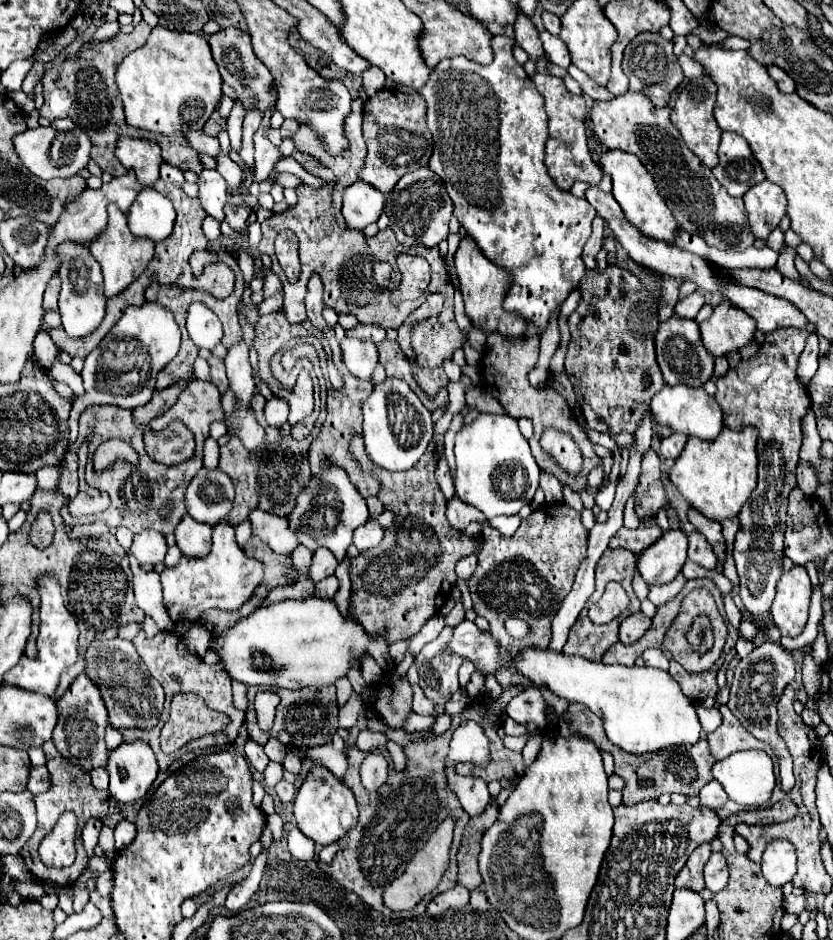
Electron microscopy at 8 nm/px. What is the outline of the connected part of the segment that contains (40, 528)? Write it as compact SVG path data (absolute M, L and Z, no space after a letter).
M38 511L32 527L30 527L30 539L34 547L48 547L48 543L52 543L52 535L54 535L54 525L52 525L52 515L48 515L48 511Z

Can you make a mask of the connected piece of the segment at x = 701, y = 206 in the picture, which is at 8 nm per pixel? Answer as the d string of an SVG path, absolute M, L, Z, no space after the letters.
M626 91L612 101L598 101L592 107L594 135L608 149L620 149L636 155L658 183L662 197L668 201L676 221L688 233L700 235L708 245L718 249L744 251L754 245L754 235L748 225L748 213L742 199L730 197L724 187L684 143L680 131L670 121L670 109L656 107L644 93Z

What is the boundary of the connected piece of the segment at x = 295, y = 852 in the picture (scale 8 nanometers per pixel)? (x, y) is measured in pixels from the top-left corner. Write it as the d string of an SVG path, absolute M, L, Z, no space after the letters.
M292 827L288 831L288 849L292 853L294 859L302 861L302 859L312 859L314 857L314 841L308 839L298 827Z

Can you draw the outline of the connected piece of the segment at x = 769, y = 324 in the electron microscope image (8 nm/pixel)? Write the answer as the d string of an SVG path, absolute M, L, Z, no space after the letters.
M726 285L722 287L722 295L732 305L752 315L756 319L756 327L764 333L780 327L804 329L808 323L808 319L804 319L804 315L796 307L792 307L792 303L768 293L760 293L760 289Z

